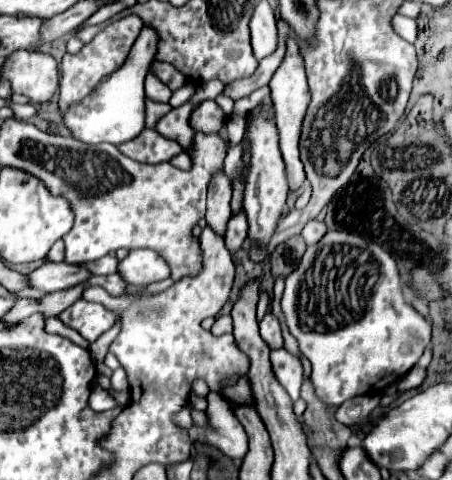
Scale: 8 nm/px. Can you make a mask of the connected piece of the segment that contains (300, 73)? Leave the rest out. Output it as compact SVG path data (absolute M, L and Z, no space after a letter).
M289 35L285 45L287 45L285 57L283 57L279 69L275 71L269 87L271 87L273 107L275 107L275 123L277 123L277 129L279 129L279 149L281 149L283 161L285 161L289 191L297 191L305 183L305 171L303 171L303 163L299 159L299 135L301 135L301 125L303 125L303 117L307 113L311 95L309 95L305 65L303 65L303 57L301 57L297 39L293 35Z

